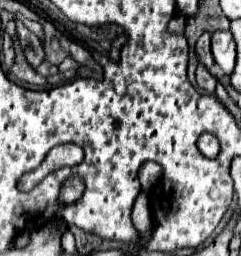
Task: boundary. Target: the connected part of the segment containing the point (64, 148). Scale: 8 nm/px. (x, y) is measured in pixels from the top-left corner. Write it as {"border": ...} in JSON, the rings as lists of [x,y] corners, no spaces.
{"border":[[[73,143],[57,145],[57,147],[53,147],[53,149],[45,155],[43,163],[41,163],[37,169],[25,173],[25,175],[17,181],[17,189],[19,189],[19,191],[29,191],[29,189],[33,187],[31,181],[41,181],[45,175],[49,175],[51,171],[55,171],[55,169],[59,169],[59,167],[75,167],[75,165],[81,163],[81,159],[83,159],[83,149],[81,149],[79,145],[73,145]]]}

